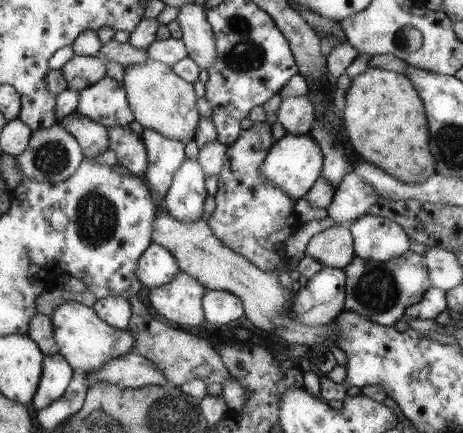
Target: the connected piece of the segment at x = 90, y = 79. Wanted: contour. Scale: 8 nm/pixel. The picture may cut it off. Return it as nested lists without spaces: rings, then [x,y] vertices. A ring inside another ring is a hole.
[[[74,55],[61,68],[68,82],[68,89],[84,91],[108,75],[108,66],[98,56]]]

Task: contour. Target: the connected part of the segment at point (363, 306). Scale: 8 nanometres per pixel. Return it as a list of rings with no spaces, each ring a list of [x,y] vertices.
[[[410,250],[389,261],[364,260],[361,257],[345,268],[348,277],[348,294],[345,298],[345,310],[360,312],[374,320],[374,324],[394,326],[405,319],[405,312],[413,304],[420,303],[433,286],[425,258]]]

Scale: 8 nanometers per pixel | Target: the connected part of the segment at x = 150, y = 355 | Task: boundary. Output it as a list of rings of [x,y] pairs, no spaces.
[[[137,298],[130,300],[132,305],[132,318],[129,322],[129,330],[136,338],[136,344],[132,352],[140,354],[162,370],[169,384],[180,387],[192,379],[204,380],[206,384],[220,382],[226,384],[233,376],[230,376],[217,348],[201,335],[192,334],[190,330],[169,324],[164,320],[156,320],[150,312],[150,308]]]

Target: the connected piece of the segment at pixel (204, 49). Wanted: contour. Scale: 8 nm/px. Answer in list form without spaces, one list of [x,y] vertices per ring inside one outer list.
[[[184,4],[178,8],[178,18],[176,22],[180,24],[182,28],[182,42],[186,45],[188,51],[188,57],[190,57],[196,64],[205,70],[208,70],[214,60],[218,58],[217,50],[217,38],[213,32],[213,27],[209,23],[208,15],[205,12],[205,8],[199,4]]]

